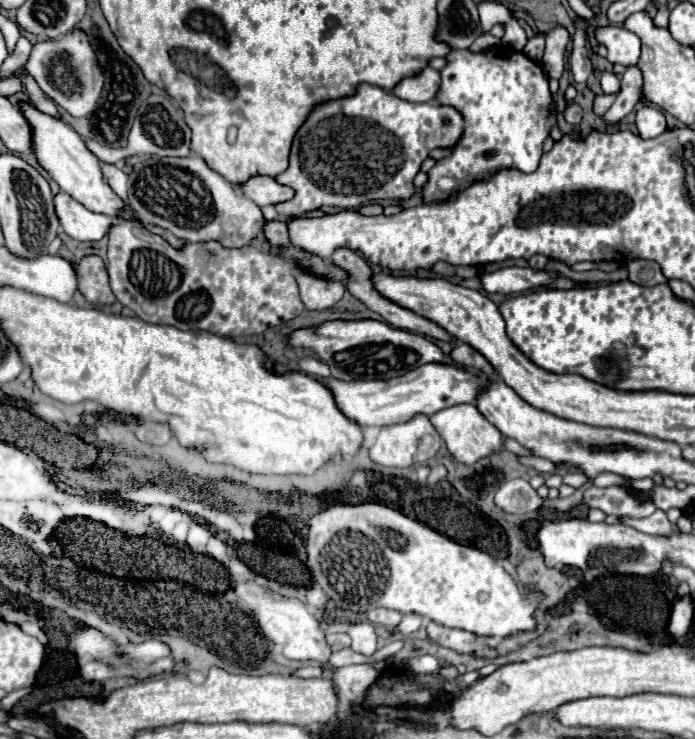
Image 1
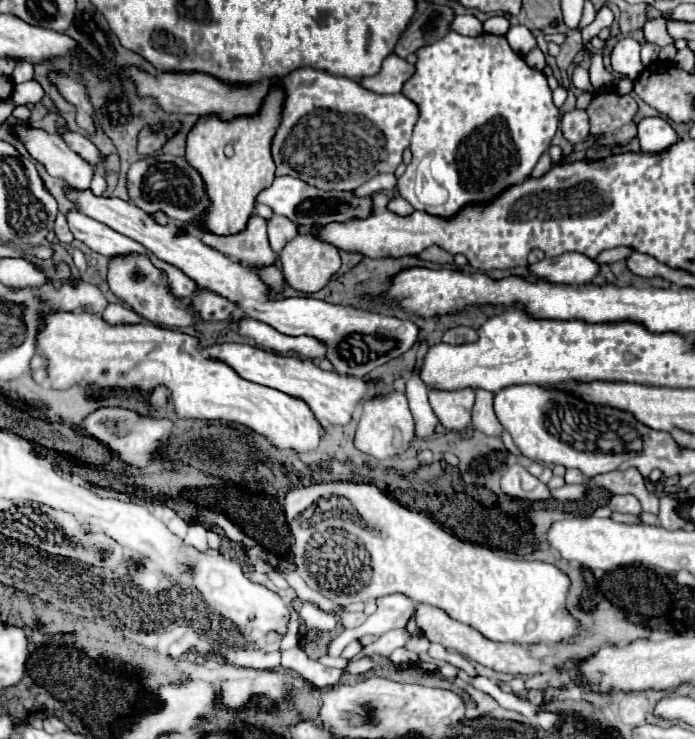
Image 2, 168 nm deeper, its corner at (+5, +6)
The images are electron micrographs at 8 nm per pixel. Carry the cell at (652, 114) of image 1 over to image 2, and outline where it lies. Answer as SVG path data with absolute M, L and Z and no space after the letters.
M643 117L637 123L637 139L647 153L659 153L671 147L679 137L673 127L661 117Z

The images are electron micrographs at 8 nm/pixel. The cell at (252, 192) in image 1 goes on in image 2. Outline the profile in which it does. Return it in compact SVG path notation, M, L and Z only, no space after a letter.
M275 177L275 181L263 189L263 193L259 193L257 203L265 203L273 209L275 215L285 215L289 217L293 223L297 223L299 227L309 227L313 223L325 225L331 221L349 221L353 217L367 217L373 211L373 203L371 197L355 197L351 191L321 191L315 187L309 187L307 183L303 183L301 179L295 177Z

